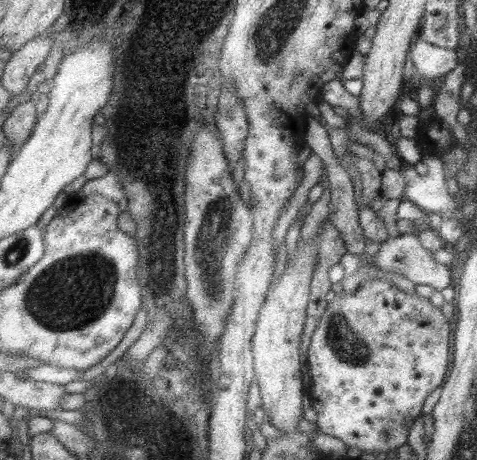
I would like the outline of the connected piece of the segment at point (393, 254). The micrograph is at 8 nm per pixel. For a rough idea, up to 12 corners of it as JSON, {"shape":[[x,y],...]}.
{"shape":[[418,234],[380,243],[374,265],[444,290],[456,268],[436,261]]}

